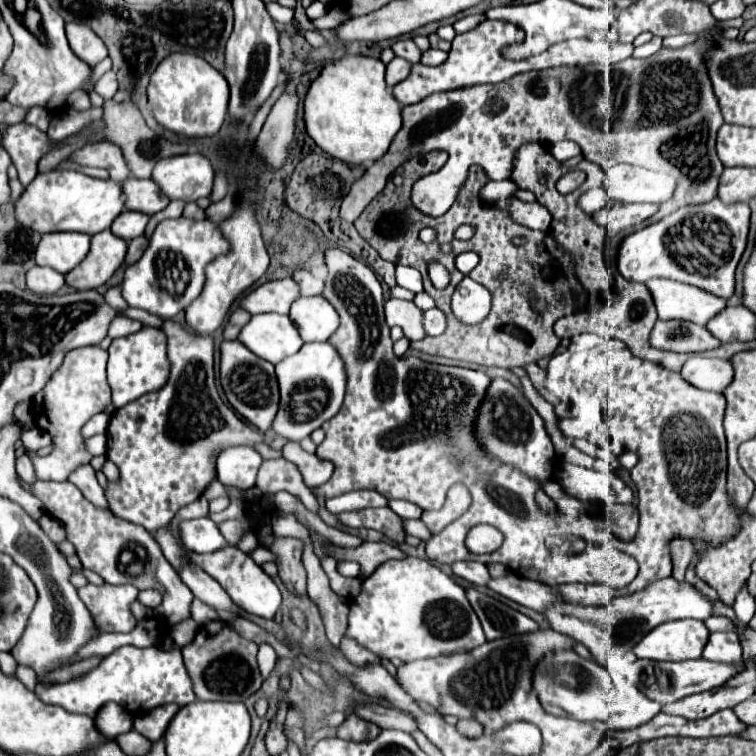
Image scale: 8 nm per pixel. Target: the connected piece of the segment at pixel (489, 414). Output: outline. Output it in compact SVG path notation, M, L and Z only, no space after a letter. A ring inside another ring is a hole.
M502 378L492 380L488 394L484 398L484 404L480 408L476 434L482 440L484 448L490 454L498 456L502 462L514 464L518 470L522 470L524 474L528 474L538 482L550 480L554 472L554 458L556 458L552 440L544 430L542 418L526 400L522 390L512 386L508 380L502 380Z

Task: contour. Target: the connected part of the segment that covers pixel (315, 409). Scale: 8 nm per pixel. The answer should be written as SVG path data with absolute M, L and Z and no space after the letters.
M330 342L304 344L294 356L276 364L280 384L280 410L274 420L274 432L288 440L300 442L338 414L346 394L346 366Z

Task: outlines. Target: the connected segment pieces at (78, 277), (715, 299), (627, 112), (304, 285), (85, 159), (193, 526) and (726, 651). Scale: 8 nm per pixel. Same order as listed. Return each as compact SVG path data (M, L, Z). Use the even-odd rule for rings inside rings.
M112 230L94 234L86 260L66 274L66 284L76 290L92 290L102 286L120 268L126 250L128 242L112 234Z
M654 278L648 280L646 286L654 298L660 320L676 318L706 326L722 308L726 308L726 300L720 296L702 292L702 288L694 288L676 280Z
M696 40L696 42L692 42L692 44L688 44L688 46L682 46L682 48L676 48L676 50L674 50L674 48L660 48L656 54L652 54L652 56L648 56L648 58L642 58L642 60L630 56L630 58L626 58L626 60L622 60L622 62L616 64L616 74L612 72L612 68L602 66L602 64L582 66L582 68L580 68L580 66L562 66L562 68L550 68L550 70L540 70L540 72L524 72L524 74L512 76L510 80L500 82L500 84L496 84L496 86L494 86L494 84L482 84L482 86L468 86L468 88L462 88L462 90L438 92L438 94L432 94L432 96L424 98L424 100L418 102L418 104L404 106L404 108L402 108L402 120L404 120L404 124L402 124L400 132L394 136L394 140L392 140L388 152L386 152L380 160L376 160L376 162L364 172L364 176L362 176L360 180L354 182L352 190L350 190L348 196L342 200L340 216L342 216L342 220L354 224L356 218L366 210L366 206L370 204L370 200L374 200L374 196L378 196L378 194L382 192L382 188L384 188L384 184L386 184L386 176L390 176L398 166L402 166L406 160L410 160L410 158L414 158L414 156L428 154L430 150L446 150L449 159L446 164L438 170L438 174L428 174L420 178L415 182L411 191L412 204L416 204L416 208L418 208L420 212L424 212L424 214L428 214L428 216L442 216L442 214L448 212L448 208L452 206L452 200L458 198L458 192L468 178L467 173L470 166L480 164L480 166L486 170L486 174L488 174L490 180L506 180L506 178L510 176L510 172L512 172L512 156L514 156L514 152L516 152L524 142L540 142L540 144L544 144L544 146L550 146L550 144L554 144L554 142L558 142L558 140L572 140L572 142L576 142L576 144L582 148L584 158L590 160L590 162L598 162L598 164L602 166L602 170L608 170L608 162L620 162L620 160L622 160L622 162L638 164L638 162L642 160L642 146L640 146L640 140L642 140L642 144L644 144L644 168L658 170L658 164L660 164L660 170L668 170L672 176L678 176L678 184L676 184L676 192L674 192L676 196L674 196L670 202L664 204L666 214L670 214L670 212L674 212L674 210L678 210L678 208L682 208L682 206L706 204L706 202L710 202L710 200L716 198L720 174L722 174L722 170L724 170L724 164L722 164L722 162L718 160L718 156L716 156L716 134L718 134L718 128L724 124L724 120L722 120L722 112L720 112L720 106L718 106L718 98L714 96L712 82L710 82L710 76L708 76L708 66L706 66L708 52L710 52L712 48L714 48L712 42L708 42L708 40ZM618 146L624 146L624 150L618 152Z
M296 270L292 278L300 284L300 294L302 296L318 296L318 294L322 294L324 280L312 276L308 270Z
M114 142L86 144L78 152L74 152L70 160L80 166L106 168L110 172L110 178L118 182L124 182L126 178L130 178L130 168L126 164L126 158L122 156L122 150Z
M210 518L186 520L182 524L182 542L186 548L190 548L196 554L216 552L216 548L232 546L232 544L228 544L228 540L218 530L218 524L212 522Z
M712 632L702 656L722 664L740 664L744 660L740 638L734 632Z

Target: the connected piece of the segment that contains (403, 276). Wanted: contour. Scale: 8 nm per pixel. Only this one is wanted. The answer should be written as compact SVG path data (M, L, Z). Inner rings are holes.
M396 266L396 278L398 278L398 286L418 294L422 292L422 276L416 268L408 268L408 266Z

